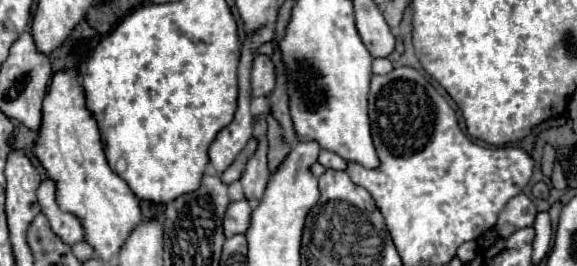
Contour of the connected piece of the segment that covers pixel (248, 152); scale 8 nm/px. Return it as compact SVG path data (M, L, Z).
M251 138L249 144L245 146L245 150L241 150L241 154L235 158L235 162L221 174L221 180L223 180L225 184L231 184L231 182L239 180L241 174L243 174L243 170L245 170L247 160L255 154L255 150L257 150L257 138Z

